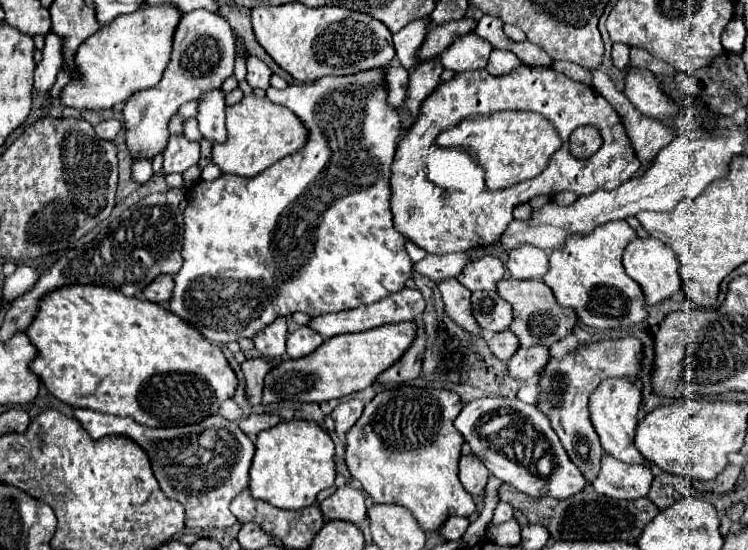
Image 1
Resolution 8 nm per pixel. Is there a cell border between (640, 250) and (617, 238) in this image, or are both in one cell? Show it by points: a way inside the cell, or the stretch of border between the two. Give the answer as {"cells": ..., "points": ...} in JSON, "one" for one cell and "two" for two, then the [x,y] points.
{"cells":"two","points":[[638,238],[638,240],[632,242],[625,249],[622,262],[627,275],[641,287],[645,296],[646,306]]}

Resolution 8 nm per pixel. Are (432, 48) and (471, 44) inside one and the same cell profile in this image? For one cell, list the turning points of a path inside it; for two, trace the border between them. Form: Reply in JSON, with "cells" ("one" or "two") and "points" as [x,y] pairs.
{"cells":"two","points":[[439,58],[439,55],[445,49],[448,49],[459,37],[475,32]]}

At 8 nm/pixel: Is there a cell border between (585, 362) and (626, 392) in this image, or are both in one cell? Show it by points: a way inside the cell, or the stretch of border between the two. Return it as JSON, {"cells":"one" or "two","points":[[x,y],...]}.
{"cells":"two","points":[[604,453],[600,437],[597,435],[591,421],[589,411],[590,398],[607,379],[619,378],[635,382]]}

